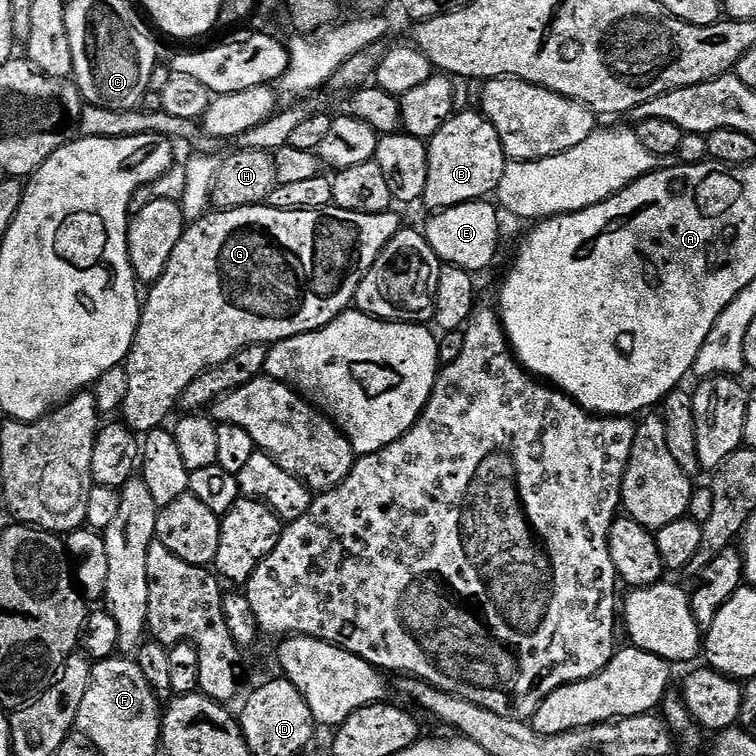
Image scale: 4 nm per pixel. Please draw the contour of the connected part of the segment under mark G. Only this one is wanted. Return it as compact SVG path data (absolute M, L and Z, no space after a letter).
M267 203L235 208L229 212L212 210L193 220L185 227L178 246L174 246L174 254L170 254L170 262L166 262L166 270L162 278L158 278L156 284L147 289L146 299L140 310L140 325L136 331L136 337L132 343L132 349L128 352L126 367L130 382L126 389L126 402L122 409L123 423L127 424L137 434L147 434L154 428L159 428L165 423L164 419L173 411L177 411L180 395L198 374L210 370L210 366L218 366L218 362L226 362L230 354L238 354L247 344L276 344L279 340L285 340L291 336L301 336L307 332L317 332L324 328L336 316L349 311L350 305L356 299L356 291L362 282L362 278L374 266L378 254L398 234L402 227L400 216L396 210L379 212L378 214L354 214L354 210L342 210L335 206L319 208L318 210L294 210L284 212L280 208L269 208Z

